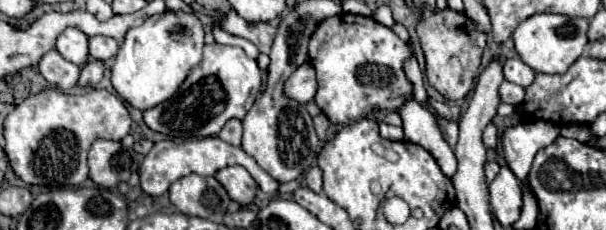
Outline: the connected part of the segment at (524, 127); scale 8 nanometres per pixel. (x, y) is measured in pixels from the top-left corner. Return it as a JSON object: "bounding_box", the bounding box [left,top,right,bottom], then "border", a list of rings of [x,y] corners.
{"bounding_box":[501,121,559,191],"border":[[[523,121],[515,127],[509,127],[503,133],[501,143],[505,151],[505,161],[527,191],[531,191],[527,175],[535,153],[551,145],[557,137],[559,137],[559,127],[547,121]]]}

